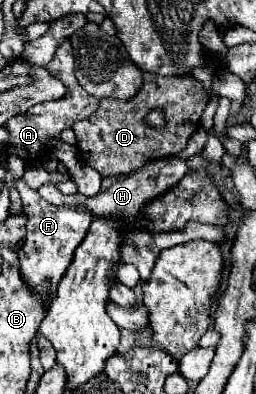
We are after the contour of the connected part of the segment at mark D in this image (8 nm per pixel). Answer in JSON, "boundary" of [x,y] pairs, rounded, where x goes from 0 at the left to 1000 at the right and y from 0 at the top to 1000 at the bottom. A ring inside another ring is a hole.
{"boundary":[[[563,188],[563,213],[523,249],[406,249],[391,254],[391,274],[367,284],[359,299],[289,315],[289,335],[305,345],[305,381],[328,411],[375,426],[406,452],[508,442],[563,421],[586,401],[680,396],[719,381],[734,350],[773,330],[773,299],[789,294],[813,259],[813,234],[750,193],[648,198],[609,188]],[[602,274],[648,279],[656,315],[633,330],[586,330],[578,320],[563,320],[570,289]]]}

